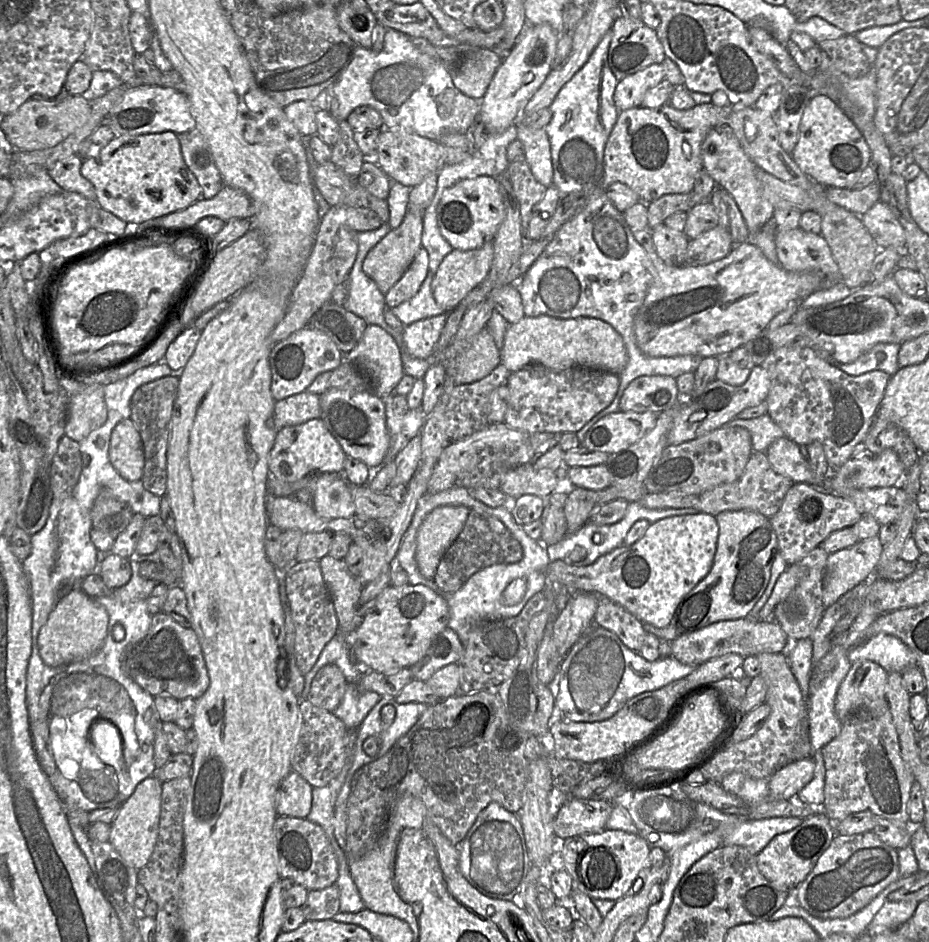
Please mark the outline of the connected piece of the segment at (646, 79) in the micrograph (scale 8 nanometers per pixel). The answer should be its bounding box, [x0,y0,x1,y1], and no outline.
[614,63,665,111]

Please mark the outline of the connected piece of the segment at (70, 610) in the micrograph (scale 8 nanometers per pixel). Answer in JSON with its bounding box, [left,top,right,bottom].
[37,588,109,667]

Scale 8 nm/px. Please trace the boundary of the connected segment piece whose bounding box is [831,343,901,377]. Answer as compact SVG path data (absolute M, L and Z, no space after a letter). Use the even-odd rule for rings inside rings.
M878 343L851 363L831 362L851 376L878 370L892 377L900 369L898 364L900 348L901 345L897 343Z

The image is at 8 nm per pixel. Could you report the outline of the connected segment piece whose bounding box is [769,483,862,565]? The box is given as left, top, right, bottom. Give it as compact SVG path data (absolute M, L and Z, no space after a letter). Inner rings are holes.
M794 483L788 490L780 509L769 518L769 521L778 539L779 553L781 557L788 563L788 565L792 565L806 557L831 533L853 526L861 517L862 513L857 510L852 501L819 487L814 487L806 483Z

